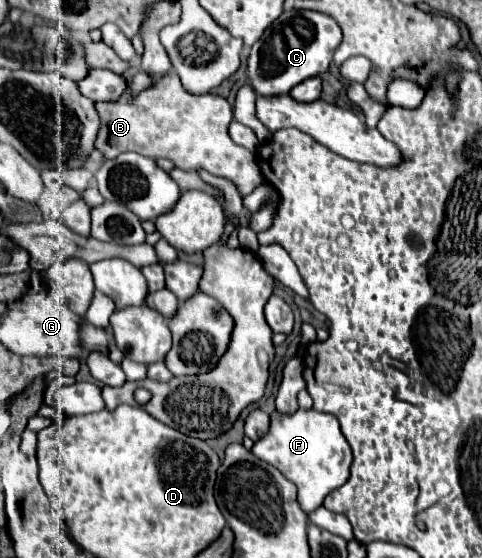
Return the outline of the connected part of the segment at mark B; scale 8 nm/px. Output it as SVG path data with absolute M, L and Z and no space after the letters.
M174 70L166 72L164 76L160 76L150 88L132 94L132 86L126 88L126 92L114 100L114 102L98 102L96 104L96 112L100 116L100 130L98 136L94 140L94 148L102 154L104 160L112 160L122 152L138 152L144 154L152 160L158 158L168 158L172 160L178 168L182 170L198 170L204 168L206 172L218 176L218 178L226 178L230 180L238 192L242 196L246 196L261 185L264 181L258 166L256 154L234 144L228 136L228 124L232 120L232 106L226 102L226 98L216 96L216 94L190 94L182 88L182 82L178 80L178 74Z

